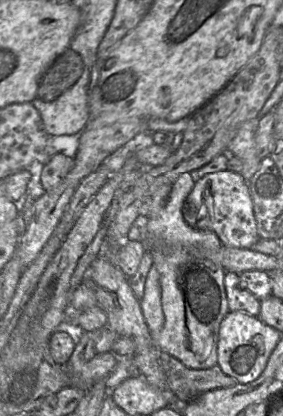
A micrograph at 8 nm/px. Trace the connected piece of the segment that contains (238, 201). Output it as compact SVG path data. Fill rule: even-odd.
M223 170L197 179L192 191L186 198L186 203L194 205L197 221L210 218L212 228L209 231L217 235L223 246L251 249L259 241L260 237L257 232L248 182L240 173Z

